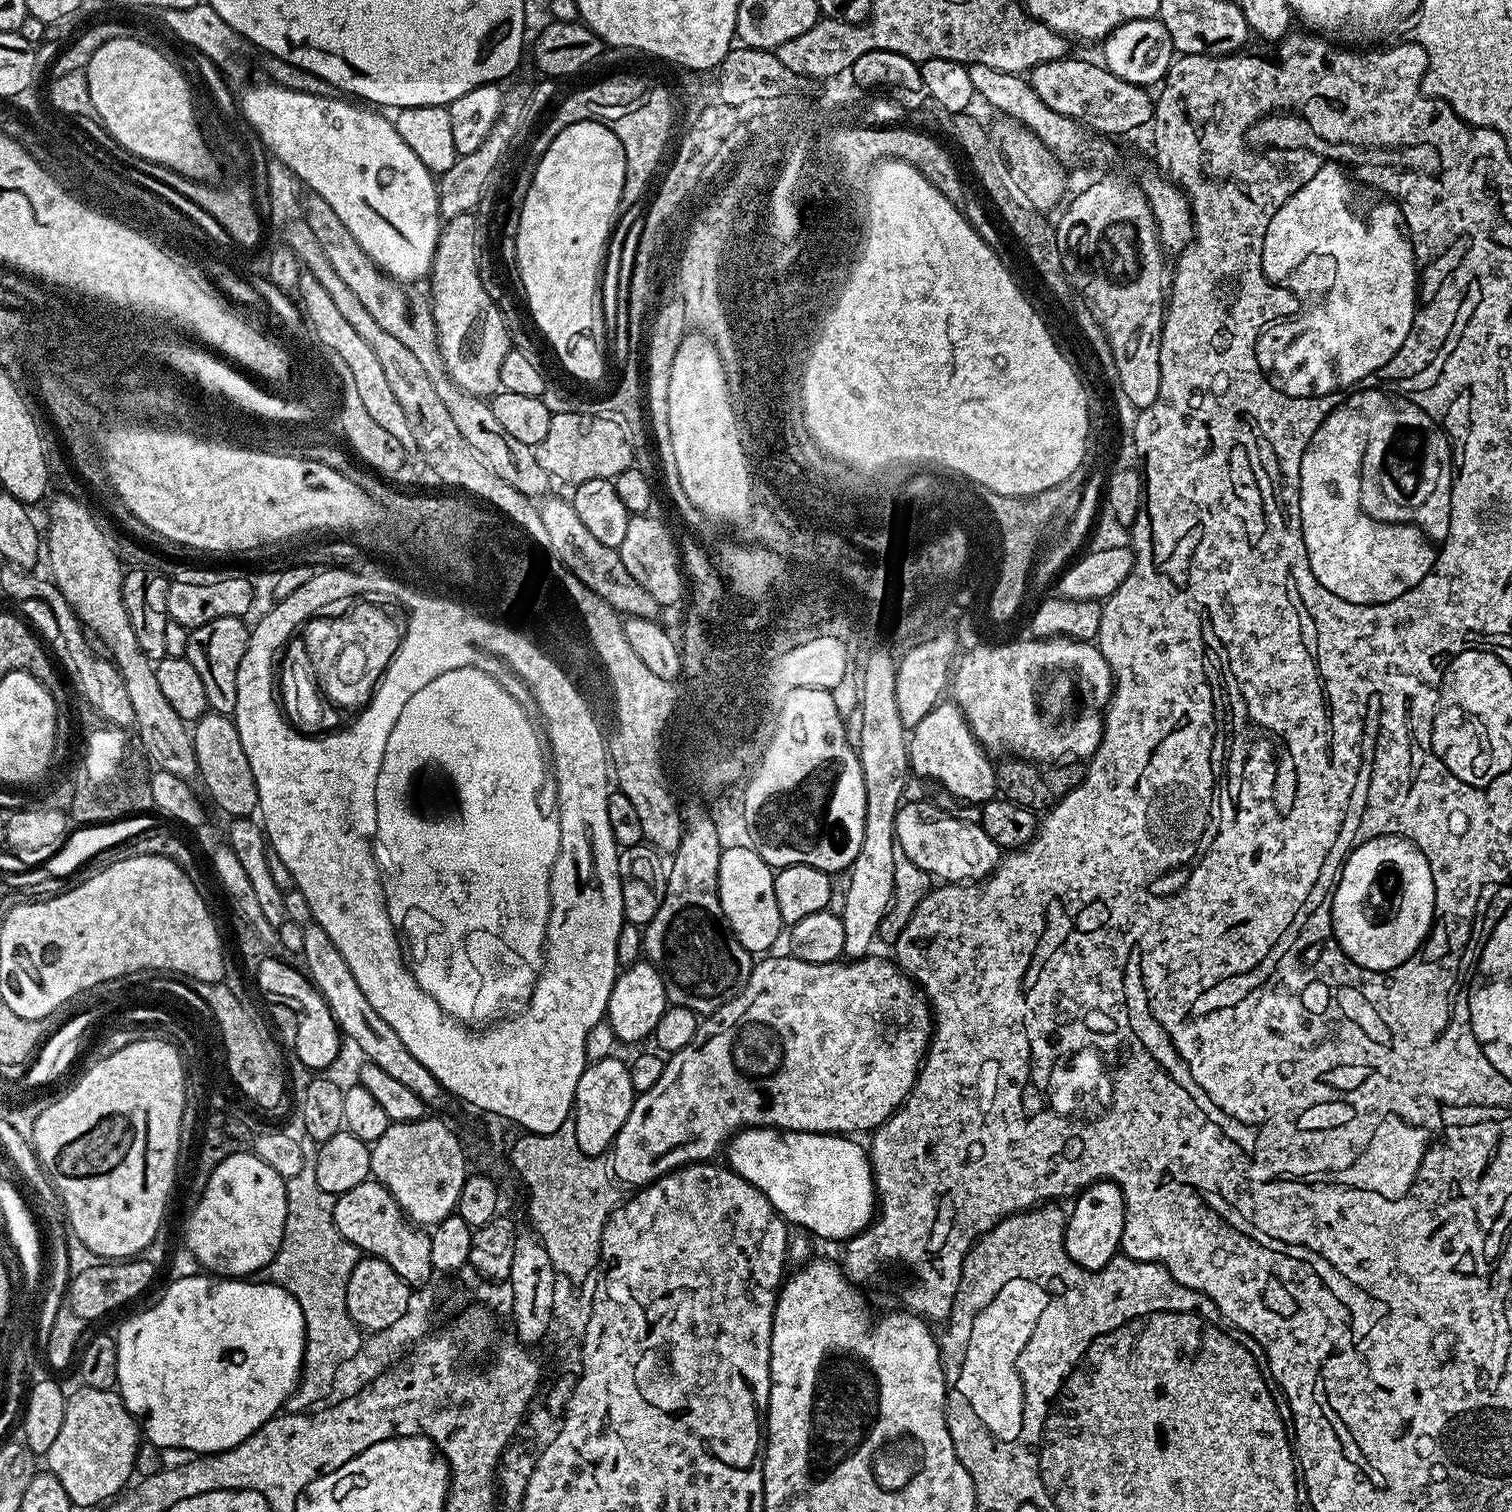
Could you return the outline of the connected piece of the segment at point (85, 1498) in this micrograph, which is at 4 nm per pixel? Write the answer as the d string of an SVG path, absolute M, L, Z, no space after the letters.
M85 1386L80 1390L81 1392L76 1392L73 1396L71 1393L67 1397L58 1438L54 1438L46 1454L47 1471L52 1472L54 1478L58 1478L58 1482L62 1482L62 1490L66 1490L66 1494L77 1509L92 1508L100 1503L103 1505L125 1491L126 1485L133 1479L136 1451L139 1450L142 1441L136 1417L128 1413L124 1401L115 1391Z

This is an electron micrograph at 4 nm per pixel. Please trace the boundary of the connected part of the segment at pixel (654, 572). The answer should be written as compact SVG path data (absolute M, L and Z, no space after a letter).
M636 514L631 517L626 526L626 538L622 538L622 546L618 549L626 570L650 593L661 606L676 604L684 596L686 577L681 569L681 554L677 541L668 533L668 528L660 520L655 520L652 514Z

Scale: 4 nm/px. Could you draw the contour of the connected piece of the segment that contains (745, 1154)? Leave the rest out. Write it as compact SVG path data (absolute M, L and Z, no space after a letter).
M770 1127L743 1128L730 1138L724 1150L729 1169L766 1195L771 1206L793 1227L813 1237L846 1242L861 1234L876 1216L878 1197L871 1157L848 1136L833 1133L794 1132Z

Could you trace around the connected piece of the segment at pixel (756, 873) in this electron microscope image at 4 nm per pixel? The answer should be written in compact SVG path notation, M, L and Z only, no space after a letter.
M725 847L721 851L718 866L718 891L722 910L738 942L742 942L746 951L753 954L764 954L775 949L772 947L780 936L782 921L778 910L778 898L774 894L775 881L774 870L757 854L755 848Z

